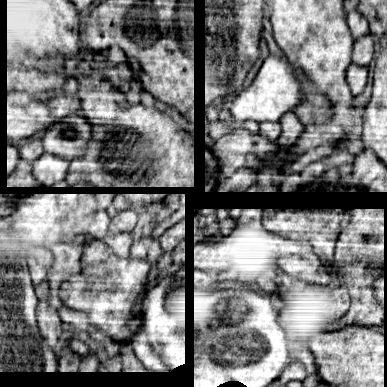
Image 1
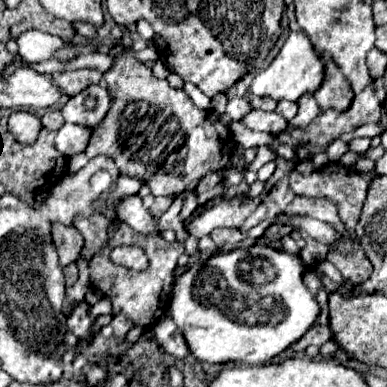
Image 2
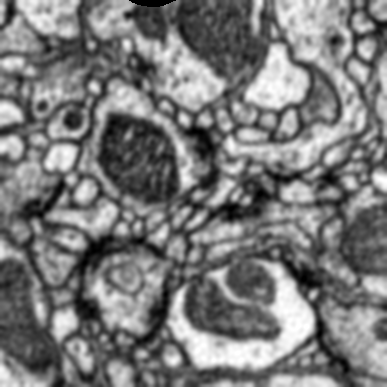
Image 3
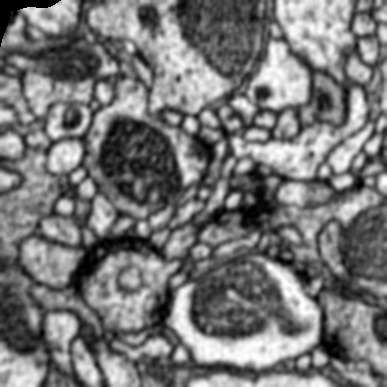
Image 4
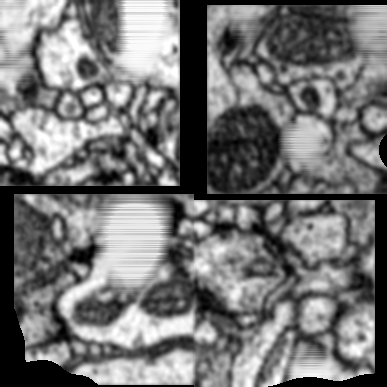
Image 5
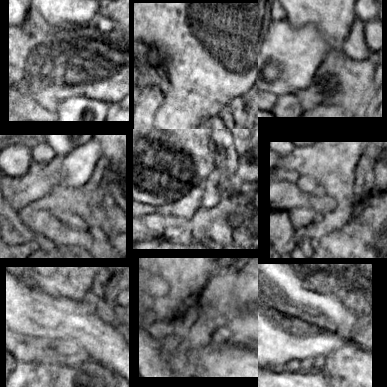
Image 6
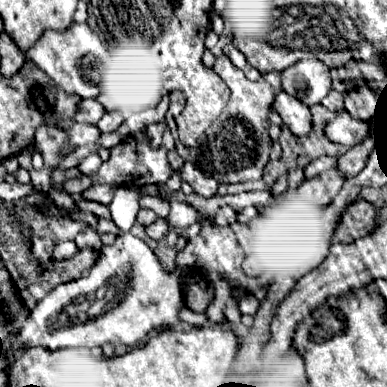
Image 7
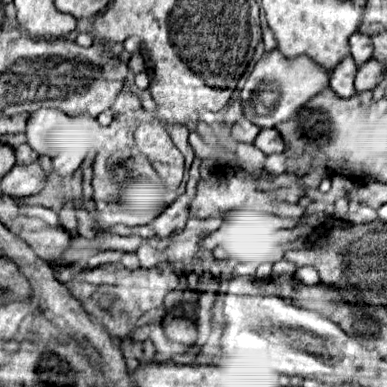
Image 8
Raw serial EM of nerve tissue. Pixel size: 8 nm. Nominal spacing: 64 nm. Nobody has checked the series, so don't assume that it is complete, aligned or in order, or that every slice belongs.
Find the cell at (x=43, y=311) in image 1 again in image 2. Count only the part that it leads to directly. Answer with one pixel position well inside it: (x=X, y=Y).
(x=80, y=324)

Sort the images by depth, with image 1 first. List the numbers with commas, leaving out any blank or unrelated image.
1, 2, 3, 4, 5, 6, 7, 8

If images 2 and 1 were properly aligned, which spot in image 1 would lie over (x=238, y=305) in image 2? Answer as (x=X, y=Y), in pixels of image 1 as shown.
(x=218, y=346)

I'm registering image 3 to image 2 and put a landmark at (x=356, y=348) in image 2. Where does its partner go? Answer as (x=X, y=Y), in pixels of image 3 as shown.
(x=349, y=357)

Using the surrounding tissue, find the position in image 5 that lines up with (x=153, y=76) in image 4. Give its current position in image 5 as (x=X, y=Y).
(x=224, y=59)

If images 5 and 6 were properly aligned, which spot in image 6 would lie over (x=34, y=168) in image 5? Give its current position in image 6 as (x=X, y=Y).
(x=349, y=190)

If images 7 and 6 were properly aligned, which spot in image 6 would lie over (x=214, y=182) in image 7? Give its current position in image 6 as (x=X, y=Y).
(x=180, y=200)

